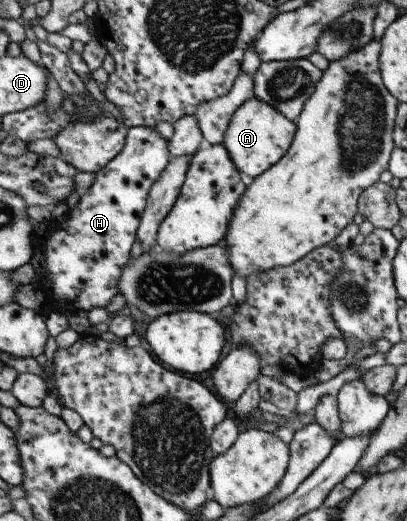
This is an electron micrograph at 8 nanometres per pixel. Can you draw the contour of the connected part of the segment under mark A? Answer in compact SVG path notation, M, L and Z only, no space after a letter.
M253 98L244 101L232 113L221 144L228 153L228 159L232 161L234 169L247 181L256 178L284 156L294 138L294 131L294 122L288 121L270 105Z

